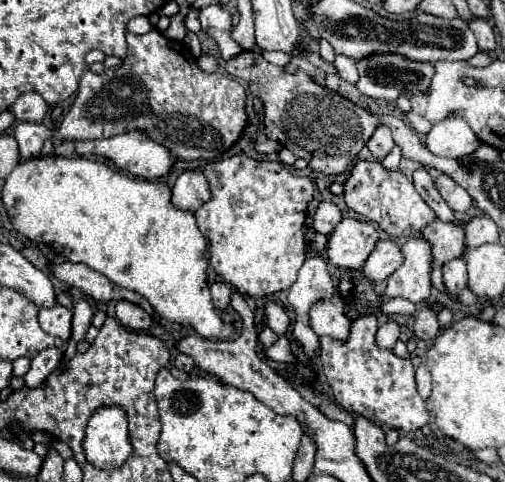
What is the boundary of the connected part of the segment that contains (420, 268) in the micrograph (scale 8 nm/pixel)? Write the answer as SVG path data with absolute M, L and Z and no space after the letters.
M413 236L403 246L405 262L403 266L389 276L385 294L389 298L401 296L415 304L425 302L431 294L431 270L433 270L433 254L431 246L425 238Z

